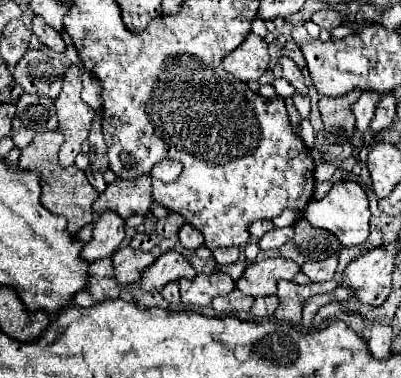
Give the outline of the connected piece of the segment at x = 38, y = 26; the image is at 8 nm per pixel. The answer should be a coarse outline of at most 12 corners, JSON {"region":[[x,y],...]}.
{"region":[[33,17],[33,31],[43,45],[67,49],[61,33]]}

